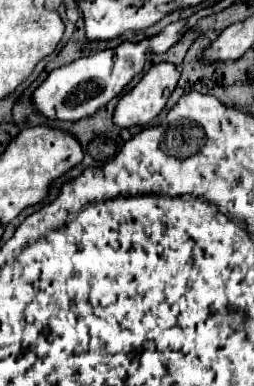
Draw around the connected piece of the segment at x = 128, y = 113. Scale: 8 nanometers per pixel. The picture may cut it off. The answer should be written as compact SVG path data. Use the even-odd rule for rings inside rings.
M172 63L154 65L138 81L138 85L118 101L114 111L114 123L118 127L148 125L164 109L178 79L180 71L176 69L176 65Z

